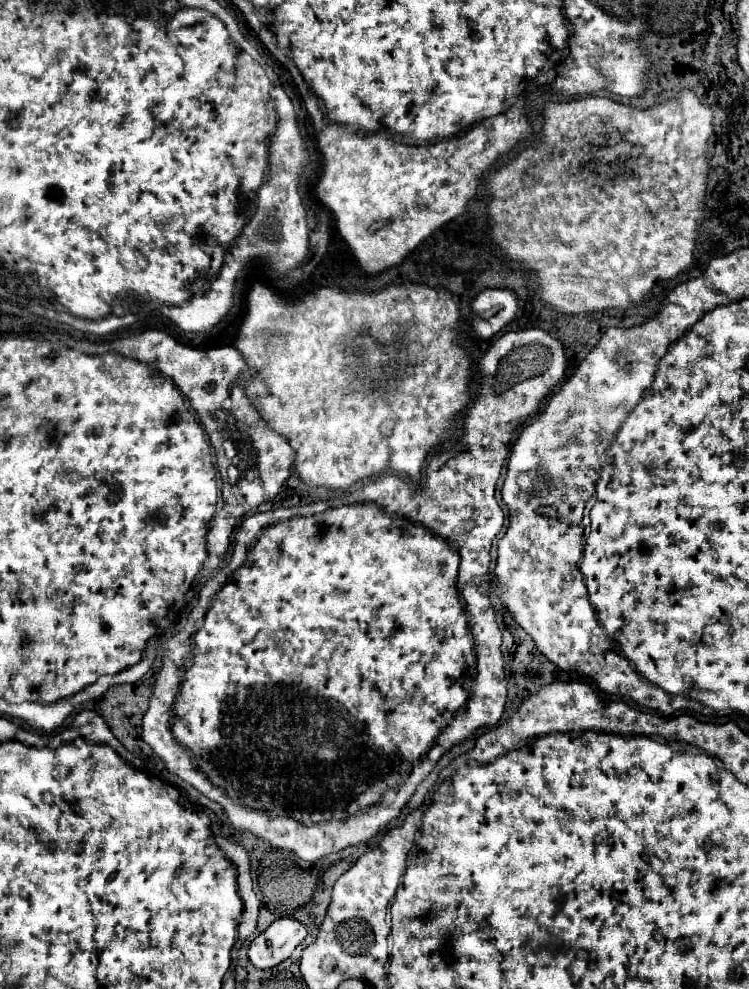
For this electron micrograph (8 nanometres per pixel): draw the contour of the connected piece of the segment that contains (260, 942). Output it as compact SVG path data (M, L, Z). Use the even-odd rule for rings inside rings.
M278 918L250 942L248 958L260 970L274 968L290 958L292 950L306 938L306 934L308 930L302 922L294 918Z

